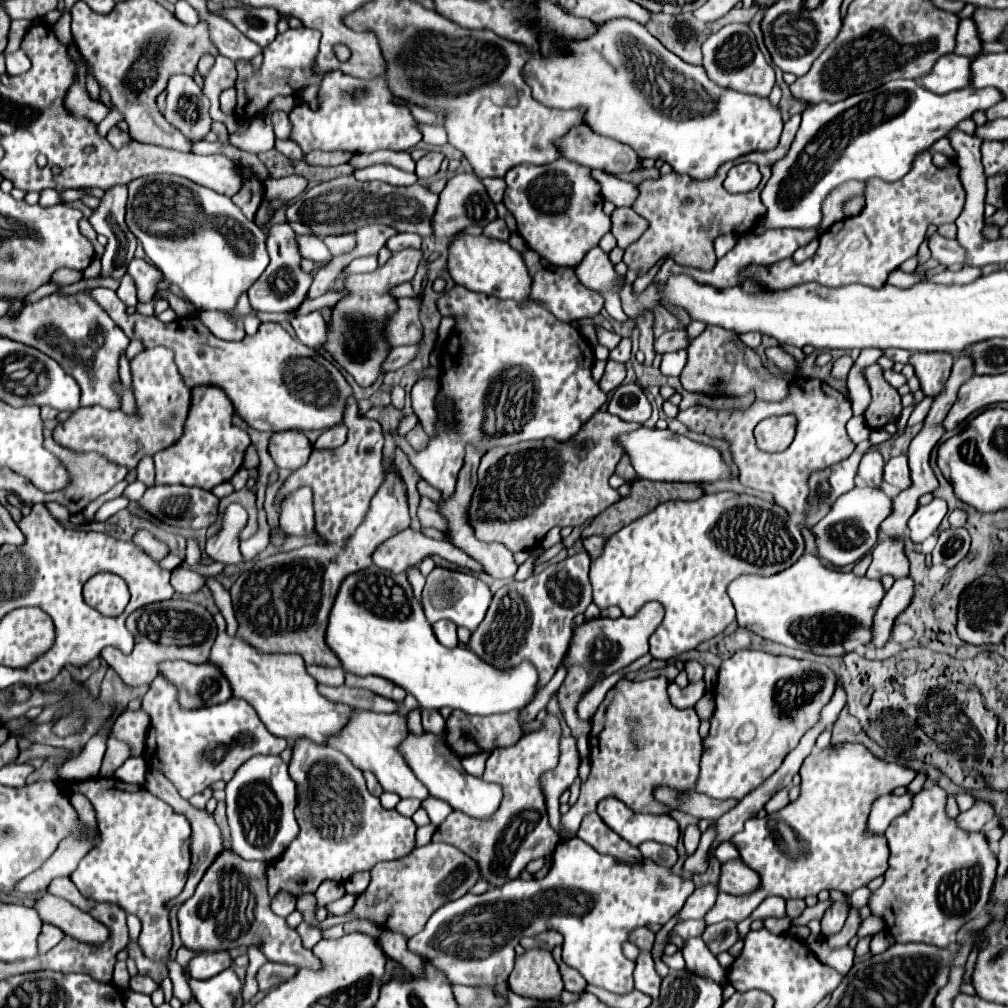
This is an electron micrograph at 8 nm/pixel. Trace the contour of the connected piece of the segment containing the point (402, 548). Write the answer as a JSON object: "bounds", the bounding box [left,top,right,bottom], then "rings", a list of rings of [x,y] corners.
{"bounds":[371,528,483,574],"rings":[[[411,528],[385,540],[379,546],[379,550],[373,552],[371,560],[375,566],[399,574],[399,572],[405,572],[407,566],[417,564],[421,558],[425,558],[429,554],[439,554],[441,558],[455,562],[457,566],[471,568],[475,572],[483,572],[479,568],[479,564],[473,558],[469,558],[465,552],[459,552],[459,548],[455,548],[443,540],[427,538],[419,530],[411,530]]]}

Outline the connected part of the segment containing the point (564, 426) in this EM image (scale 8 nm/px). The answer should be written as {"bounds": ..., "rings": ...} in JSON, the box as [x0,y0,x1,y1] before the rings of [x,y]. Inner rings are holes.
{"bounds":[411,286,607,498],"rings":[[[453,286],[443,296],[439,296],[437,308],[441,316],[451,316],[455,320],[447,340],[449,344],[441,354],[439,394],[447,396],[447,400],[455,404],[457,428],[447,428],[447,424],[443,424],[443,416],[437,412],[435,436],[429,438],[429,444],[423,452],[411,456],[411,462],[423,480],[443,492],[443,498],[455,492],[455,482],[463,466],[467,444],[513,446],[517,442],[537,440],[537,430],[539,440],[555,438],[565,442],[605,404],[607,394],[591,376],[591,366],[595,360],[593,346],[575,326],[559,322],[539,304],[515,304],[513,300],[499,300],[495,296],[471,292],[463,286]],[[487,416],[495,420],[491,428],[487,424]]]}

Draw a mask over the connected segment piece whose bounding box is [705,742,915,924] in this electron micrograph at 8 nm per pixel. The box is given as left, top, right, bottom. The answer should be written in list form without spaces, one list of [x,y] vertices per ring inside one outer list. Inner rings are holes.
[[[847,742],[843,748],[825,748],[816,755],[811,753],[803,761],[799,775],[801,777],[801,793],[795,802],[789,802],[783,810],[779,810],[763,820],[759,820],[759,818],[747,820],[745,828],[731,838],[731,842],[735,842],[735,846],[739,850],[741,860],[759,874],[761,886],[747,896],[727,896],[727,894],[719,892],[715,906],[705,916],[707,924],[715,924],[725,918],[733,920],[733,922],[741,922],[767,896],[781,896],[785,900],[791,900],[791,898],[817,896],[821,890],[839,890],[849,896],[853,890],[867,886],[873,878],[885,874],[887,858],[889,858],[887,840],[885,840],[885,836],[871,836],[871,832],[867,832],[867,816],[871,812],[871,804],[879,796],[891,794],[893,788],[897,788],[897,786],[907,786],[915,778],[915,772],[907,766],[901,766],[895,762],[885,762],[885,760],[873,756],[869,752],[869,748],[863,744]],[[787,826],[795,832],[795,836],[789,836]]]

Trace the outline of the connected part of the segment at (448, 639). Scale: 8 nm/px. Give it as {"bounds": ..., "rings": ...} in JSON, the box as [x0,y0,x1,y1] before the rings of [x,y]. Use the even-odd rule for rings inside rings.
{"bounds":[433,620,459,648],"rings":[[[439,620],[439,622],[433,624],[435,638],[437,638],[443,646],[447,646],[447,648],[455,648],[455,646],[459,644],[459,640],[457,640],[457,630],[455,630],[455,628],[457,628],[457,626],[455,626],[453,622],[449,622],[449,620]]]}

